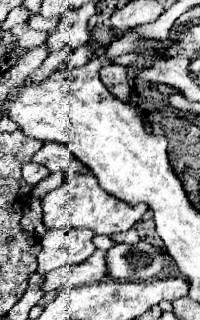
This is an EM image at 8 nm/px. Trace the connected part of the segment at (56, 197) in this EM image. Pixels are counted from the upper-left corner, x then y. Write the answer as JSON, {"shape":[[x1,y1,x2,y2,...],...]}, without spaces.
{"shape":[[92,172,86,174,66,174,64,182,48,192,42,198,42,210,44,210,44,226,54,230,54,228,90,228,96,234,116,234,116,232,126,232,130,230,136,222,142,220,144,212,148,210,146,204,136,204,130,206,122,200,116,200,114,196,110,196,108,192,104,192,96,180,96,176,92,176]]}

